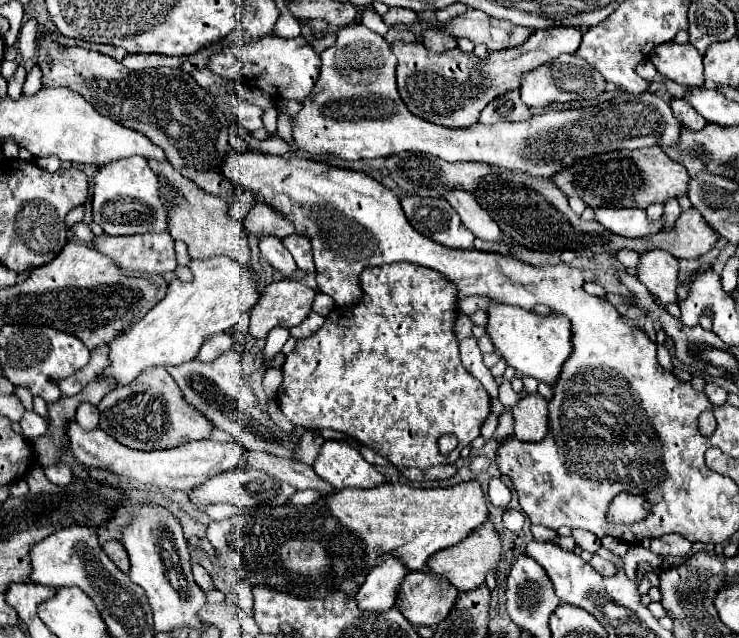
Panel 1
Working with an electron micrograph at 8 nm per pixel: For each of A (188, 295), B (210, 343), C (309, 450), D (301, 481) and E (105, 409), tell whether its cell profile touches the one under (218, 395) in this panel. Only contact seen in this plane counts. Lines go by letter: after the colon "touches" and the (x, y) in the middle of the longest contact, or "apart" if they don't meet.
A: touches (182, 363)
B: touches (215, 358)
C: touches (297, 443)
D: touches (270, 453)
E: touches (187, 400)

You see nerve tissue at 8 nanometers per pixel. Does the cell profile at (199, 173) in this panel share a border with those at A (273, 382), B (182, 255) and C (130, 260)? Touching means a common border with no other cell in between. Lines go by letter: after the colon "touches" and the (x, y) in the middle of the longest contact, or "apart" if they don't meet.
A: apart
B: apart
C: apart

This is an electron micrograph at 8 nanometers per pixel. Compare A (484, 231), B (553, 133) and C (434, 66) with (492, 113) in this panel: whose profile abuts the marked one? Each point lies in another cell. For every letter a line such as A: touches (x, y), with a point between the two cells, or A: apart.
A: apart
B: touches (506, 121)
C: touches (494, 99)

